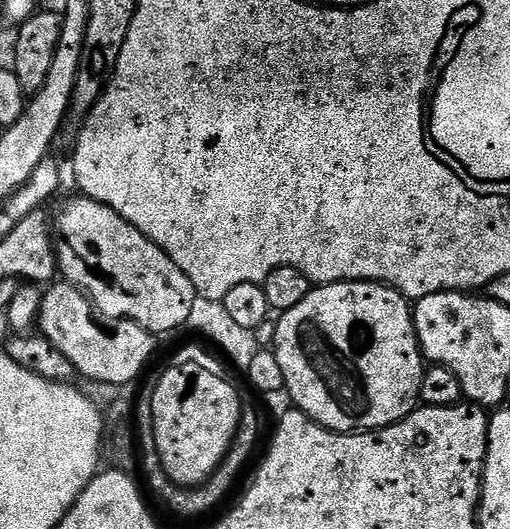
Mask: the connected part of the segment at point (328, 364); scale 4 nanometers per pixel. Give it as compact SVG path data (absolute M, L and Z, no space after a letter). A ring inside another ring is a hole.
M338 281L332 285L320 285L312 288L309 295L305 295L305 299L301 299L301 303L297 303L297 307L293 307L289 312L282 314L278 318L279 326L277 327L277 339L273 346L273 352L277 363L281 363L281 375L285 375L285 393L286 396L291 396L291 401L298 412L303 413L306 417L317 422L323 429L332 429L335 433L353 433L356 431L374 431L377 429L384 429L386 425L396 425L398 421L404 421L409 414L415 412L417 406L420 404L419 392L421 391L421 379L425 372L425 358L423 352L419 350L419 340L417 339L417 331L415 330L415 315L413 312L413 305L408 298L404 297L402 293L398 293L393 287L382 285L379 281Z

